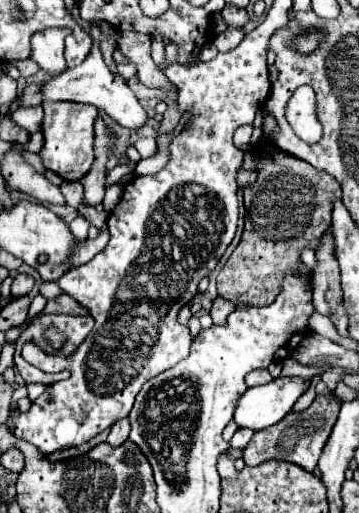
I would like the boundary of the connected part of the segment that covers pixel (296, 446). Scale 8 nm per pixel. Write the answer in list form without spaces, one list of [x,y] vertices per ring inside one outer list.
[[[318,394],[306,410],[302,410],[302,412],[290,410],[278,424],[254,434],[254,438],[246,446],[246,452],[242,452],[244,462],[248,466],[258,466],[266,460],[276,458],[276,460],[288,460],[292,464],[298,464],[310,472],[312,468],[316,468],[316,462],[322,454],[322,448],[324,448],[324,444],[330,436],[330,430],[336,422],[338,408],[340,408],[338,400],[334,400],[332,396],[326,396],[326,394]]]

